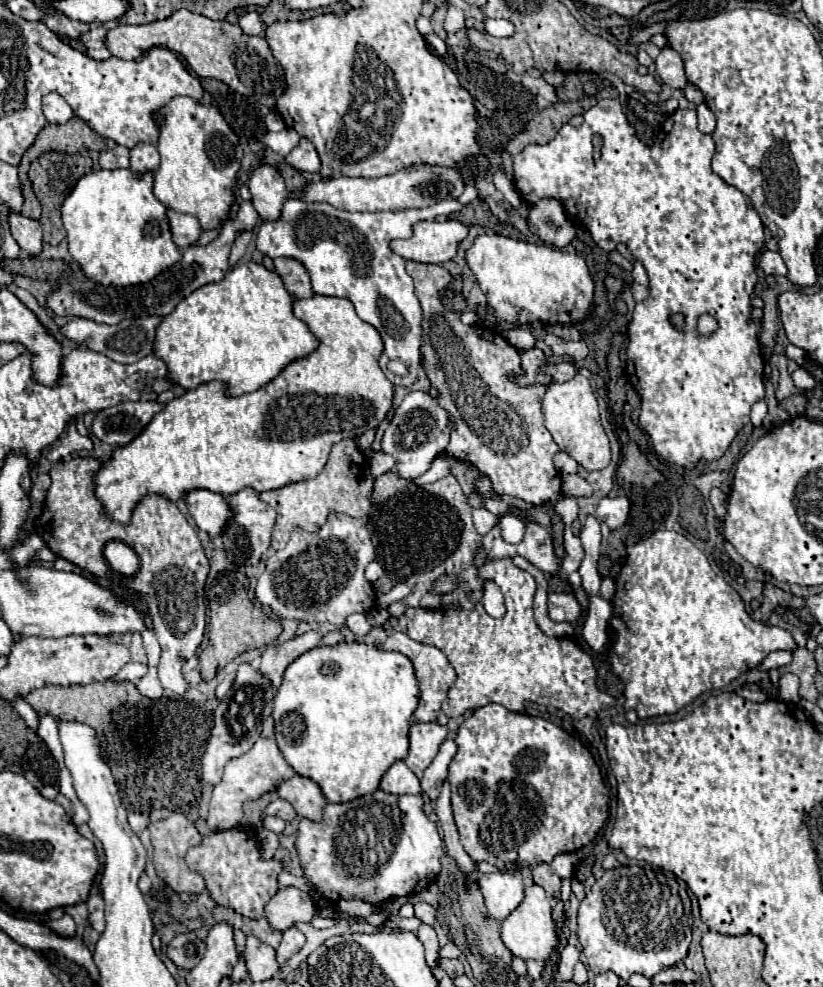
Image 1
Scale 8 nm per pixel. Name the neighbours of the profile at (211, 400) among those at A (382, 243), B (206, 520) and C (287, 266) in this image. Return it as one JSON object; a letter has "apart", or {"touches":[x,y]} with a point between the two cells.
{"A":{"touches":[370,325]},"B":{"touches":[204,489]},"C":{"touches":[304,297]}}

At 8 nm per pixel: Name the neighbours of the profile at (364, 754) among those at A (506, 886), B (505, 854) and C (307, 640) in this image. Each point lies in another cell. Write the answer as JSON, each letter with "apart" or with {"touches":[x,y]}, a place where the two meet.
{"A":"apart","B":"apart","C":{"touches":[292,661]}}

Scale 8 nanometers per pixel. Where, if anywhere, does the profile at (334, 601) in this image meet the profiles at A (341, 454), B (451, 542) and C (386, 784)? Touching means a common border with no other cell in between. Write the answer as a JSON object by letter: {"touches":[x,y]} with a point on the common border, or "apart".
{"A":{"touches":[320,526]},"B":{"touches":[371,538]},"C":"apart"}

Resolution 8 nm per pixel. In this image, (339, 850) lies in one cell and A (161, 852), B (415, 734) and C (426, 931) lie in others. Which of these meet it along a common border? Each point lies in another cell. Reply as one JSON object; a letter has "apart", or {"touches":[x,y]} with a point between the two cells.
{"A":"apart","B":"apart","C":"apart"}

